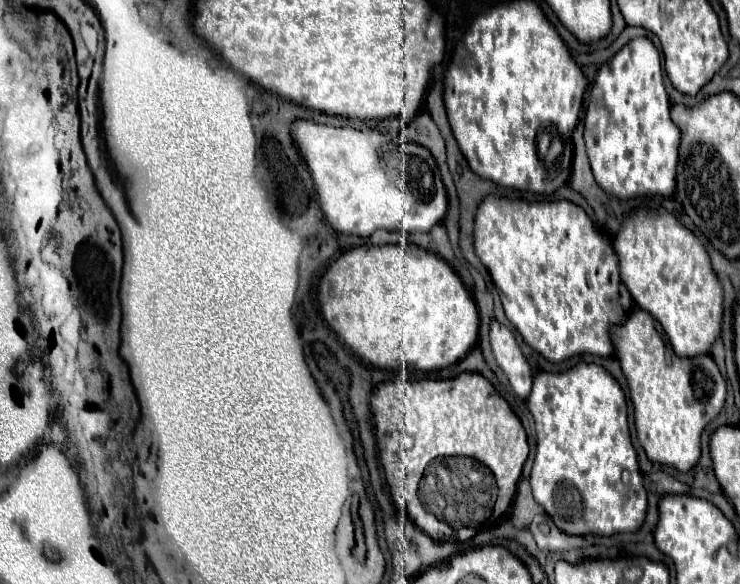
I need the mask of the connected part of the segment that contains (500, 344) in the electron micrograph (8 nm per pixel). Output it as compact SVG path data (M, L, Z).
M496 319L490 321L490 345L498 367L508 377L514 393L520 399L526 399L532 389L532 371L526 363L516 339L508 327L498 323Z

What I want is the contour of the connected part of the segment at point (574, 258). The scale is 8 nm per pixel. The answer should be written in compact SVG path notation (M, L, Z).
M488 195L480 205L478 205L478 211L476 211L476 219L474 219L474 251L478 255L478 259L482 261L482 265L488 269L494 285L500 289L500 301L504 305L504 311L506 311L506 317L508 321L516 327L516 331L524 337L524 341L536 351L540 353L542 357L546 357L548 361L552 363L558 363L558 361L564 361L572 355L580 355L580 353L592 353L592 355L600 355L600 357L606 357L606 355L612 355L614 349L612 349L612 341L610 341L610 335L608 335L608 329L612 325L618 325L622 323L632 309L632 297L626 291L622 291L622 281L620 281L620 273L618 273L618 257L610 245L610 241L598 233L598 229L592 225L590 217L586 215L586 211L578 205L574 205L572 201L552 201L552 203L528 203L528 201L510 201L510 199L504 199L504 197L498 197L498 195Z

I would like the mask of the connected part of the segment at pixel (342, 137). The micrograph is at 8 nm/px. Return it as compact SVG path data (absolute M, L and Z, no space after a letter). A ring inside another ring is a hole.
M294 121L290 135L310 169L320 209L334 231L342 235L370 237L376 229L428 231L442 221L448 207L446 191L438 165L426 147L386 131L358 131L352 127L330 127L314 121Z

